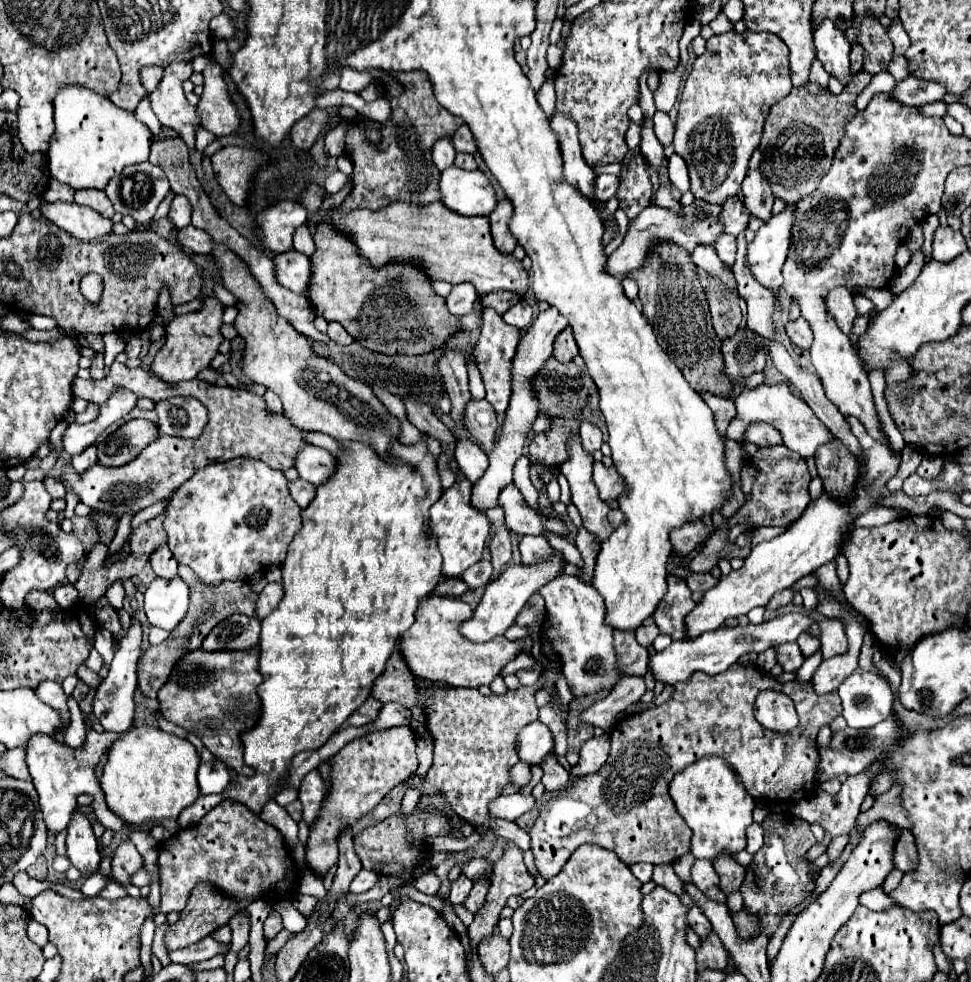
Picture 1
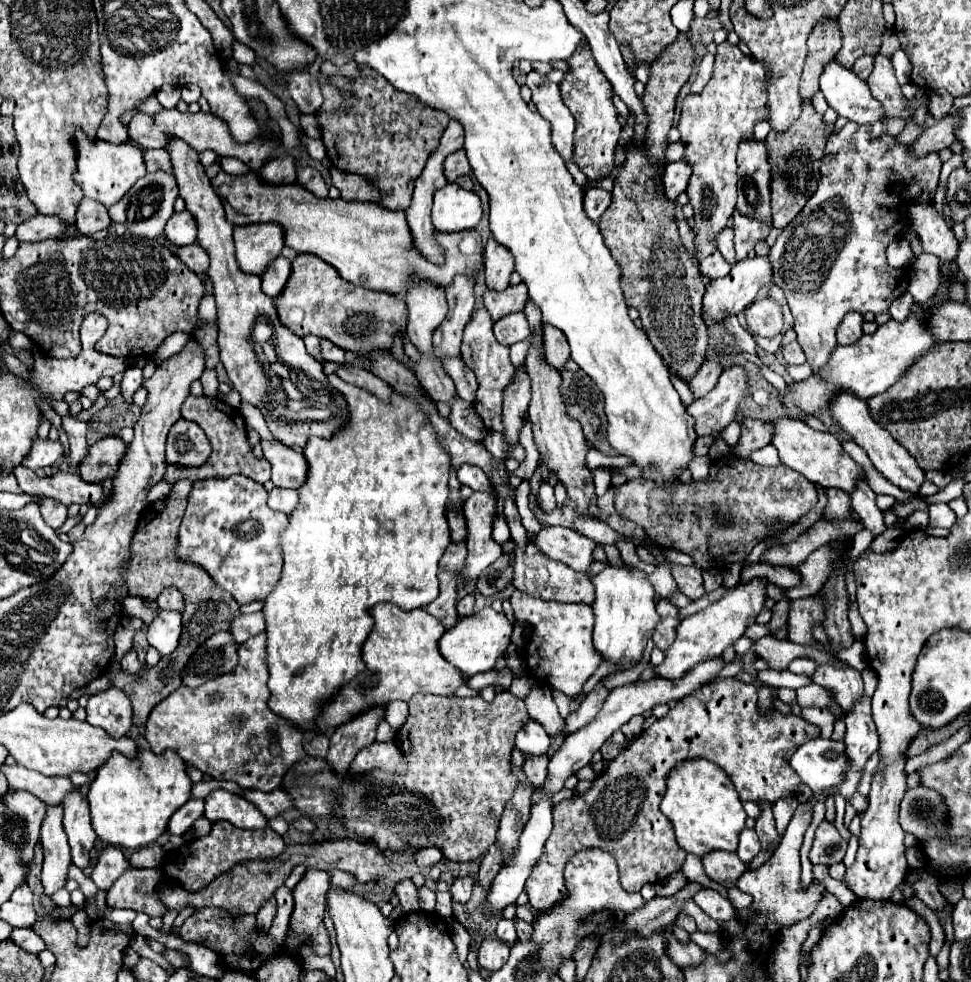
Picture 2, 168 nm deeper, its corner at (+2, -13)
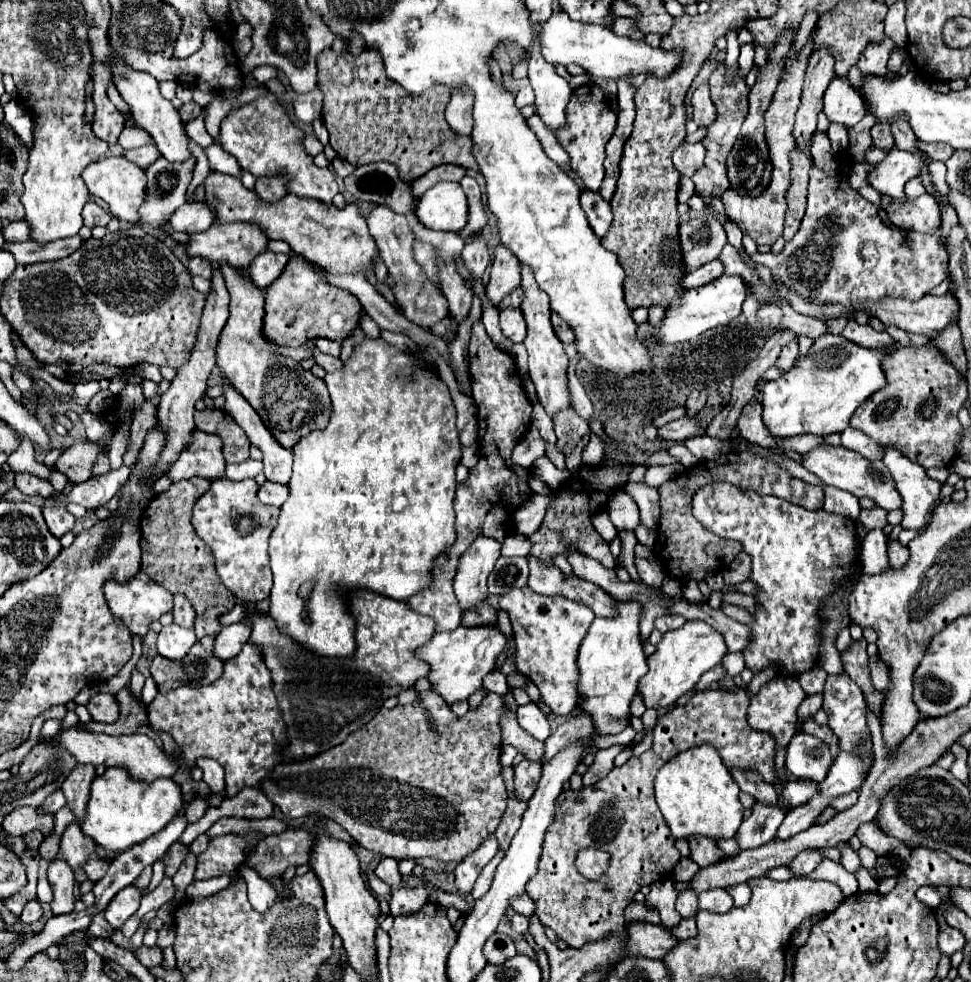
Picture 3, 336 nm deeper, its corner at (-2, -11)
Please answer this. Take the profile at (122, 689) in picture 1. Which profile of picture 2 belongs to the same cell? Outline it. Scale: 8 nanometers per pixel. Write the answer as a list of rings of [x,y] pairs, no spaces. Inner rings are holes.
[[[115,686],[91,696],[85,710],[87,710],[87,722],[91,726],[103,728],[113,738],[127,736],[133,726],[131,700],[123,690]]]

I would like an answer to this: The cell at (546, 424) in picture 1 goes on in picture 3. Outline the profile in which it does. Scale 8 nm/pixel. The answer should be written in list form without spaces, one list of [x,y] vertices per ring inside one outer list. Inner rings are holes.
[[[521,264],[521,288],[525,290],[525,298],[521,304],[521,310],[525,314],[527,320],[527,338],[523,340],[527,352],[529,352],[529,376],[537,388],[537,396],[543,404],[543,408],[547,410],[549,416],[555,416],[557,412],[571,408],[571,400],[569,400],[569,388],[567,388],[567,356],[563,350],[561,340],[557,338],[557,334],[553,332],[553,324],[549,320],[551,316],[551,308],[549,308],[549,296],[537,286],[537,282],[533,280],[533,270],[525,264]]]

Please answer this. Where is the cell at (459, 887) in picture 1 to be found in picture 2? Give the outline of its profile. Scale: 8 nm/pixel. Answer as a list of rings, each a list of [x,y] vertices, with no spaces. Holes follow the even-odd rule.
[[[457,878],[451,886],[451,896],[453,896],[453,902],[459,902],[459,904],[467,904],[467,900],[471,898],[471,888],[473,888],[473,878]]]

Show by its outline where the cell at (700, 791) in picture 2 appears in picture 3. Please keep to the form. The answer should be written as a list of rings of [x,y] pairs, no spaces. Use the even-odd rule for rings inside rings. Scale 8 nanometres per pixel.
[[[699,744],[685,752],[679,752],[655,776],[657,804],[665,816],[675,838],[709,836],[731,838],[743,822],[743,806],[737,798],[739,786],[731,780],[727,766],[713,744]]]

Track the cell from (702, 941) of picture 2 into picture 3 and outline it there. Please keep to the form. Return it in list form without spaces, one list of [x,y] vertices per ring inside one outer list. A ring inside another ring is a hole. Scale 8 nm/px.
[[[695,916],[691,918],[683,918],[675,928],[671,928],[669,932],[673,932],[673,936],[677,936],[679,940],[685,940],[685,938],[691,938],[691,936],[697,936],[697,924],[695,924]]]

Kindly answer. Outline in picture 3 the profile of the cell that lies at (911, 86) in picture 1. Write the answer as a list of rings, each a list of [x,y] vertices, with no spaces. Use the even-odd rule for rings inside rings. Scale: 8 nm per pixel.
[[[835,78],[825,92],[823,114],[833,124],[851,128],[865,116],[865,100],[861,98],[859,90],[849,84],[847,78]]]

